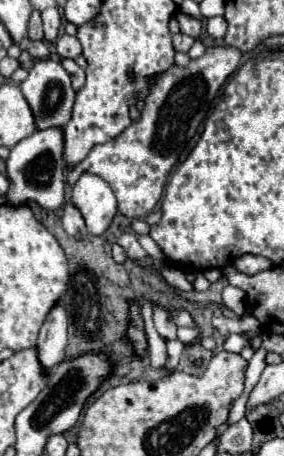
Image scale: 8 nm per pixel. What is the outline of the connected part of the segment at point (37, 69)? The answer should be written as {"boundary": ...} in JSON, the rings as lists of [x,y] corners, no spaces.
{"boundary":[[[49,58],[37,60],[33,68],[29,70],[29,76],[19,84],[19,88],[35,114],[35,124],[39,130],[49,128],[49,126],[65,126],[69,122],[73,100],[75,100],[75,90],[71,88],[69,74],[59,62],[49,60]]]}

